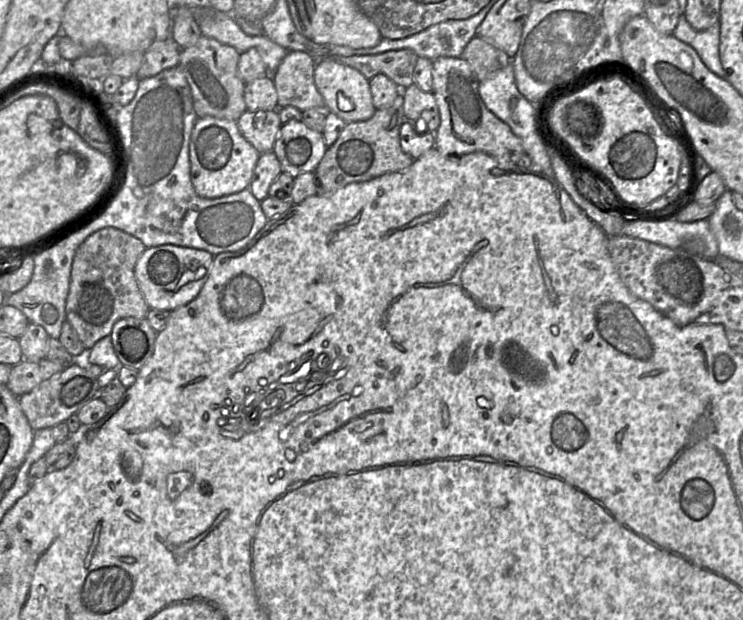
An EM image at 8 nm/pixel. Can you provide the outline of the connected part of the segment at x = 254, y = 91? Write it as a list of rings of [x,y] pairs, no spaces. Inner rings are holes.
[[[271,74],[245,83],[244,101],[248,111],[278,110],[277,92]]]

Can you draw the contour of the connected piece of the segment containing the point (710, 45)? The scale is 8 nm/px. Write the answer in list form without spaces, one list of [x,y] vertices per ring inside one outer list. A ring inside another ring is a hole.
[[[682,14],[678,20],[672,35],[678,40],[693,47],[700,56],[703,63],[718,77],[726,78],[719,55],[720,46],[720,24],[704,31],[697,31],[689,24]]]

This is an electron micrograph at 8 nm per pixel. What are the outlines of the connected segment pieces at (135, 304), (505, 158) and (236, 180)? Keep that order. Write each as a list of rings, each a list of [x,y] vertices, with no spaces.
[[[114,227],[103,228],[90,235],[77,249],[72,263],[70,290],[66,300],[66,321],[77,333],[87,351],[102,338],[111,334],[113,325],[120,319],[146,318],[148,306],[135,276],[135,265],[146,246],[138,238]]]
[[[438,57],[433,60],[432,79],[440,115],[440,125],[434,132],[439,152],[446,156],[484,152],[499,162],[517,165],[520,154],[525,152],[522,141],[485,106],[478,90],[479,80],[469,63],[461,57]]]
[[[210,116],[198,118],[189,142],[190,177],[196,193],[214,199],[247,189],[259,156],[259,152],[240,133],[237,121]]]

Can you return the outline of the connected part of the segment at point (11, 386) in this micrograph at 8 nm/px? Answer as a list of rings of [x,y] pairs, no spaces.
[[[47,358],[39,362],[24,360],[11,368],[6,387],[16,397],[31,392],[40,383],[58,375],[65,365]]]

